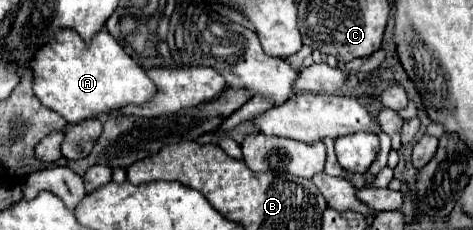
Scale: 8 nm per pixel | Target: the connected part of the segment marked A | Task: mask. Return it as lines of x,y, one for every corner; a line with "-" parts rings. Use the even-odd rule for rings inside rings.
56,29
50,43
40,47
32,57
30,69
34,73
36,97
68,123
102,117
130,103
140,105
156,93
156,87
146,71
130,59
130,55
126,55
106,29
98,31
90,43
86,43
76,31

